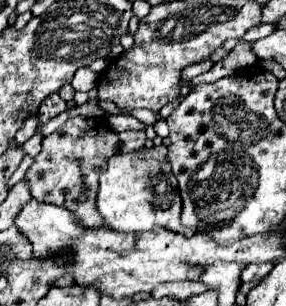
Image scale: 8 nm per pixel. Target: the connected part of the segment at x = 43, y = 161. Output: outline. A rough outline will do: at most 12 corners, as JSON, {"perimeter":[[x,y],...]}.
{"perimeter":[[73,117],[43,137],[25,181],[85,229],[107,159],[145,147],[105,117]]}

